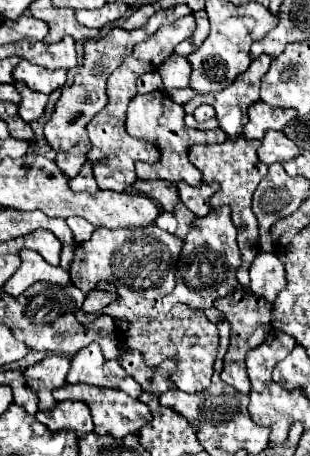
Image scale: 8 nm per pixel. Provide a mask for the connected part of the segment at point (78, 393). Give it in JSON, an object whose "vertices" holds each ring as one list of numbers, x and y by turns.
{"vertices":[[67,383,61,389,55,389,53,397,55,399,75,399,75,401,87,403,89,409,91,409,91,415,93,415,97,435,111,435,115,439,123,439,127,435,137,435,141,431,141,427,151,421,149,407,145,403,141,403,139,399,123,395,121,391,111,391,111,389,103,389,103,387,91,387,91,385,85,385,85,383,77,383,77,385]]}

